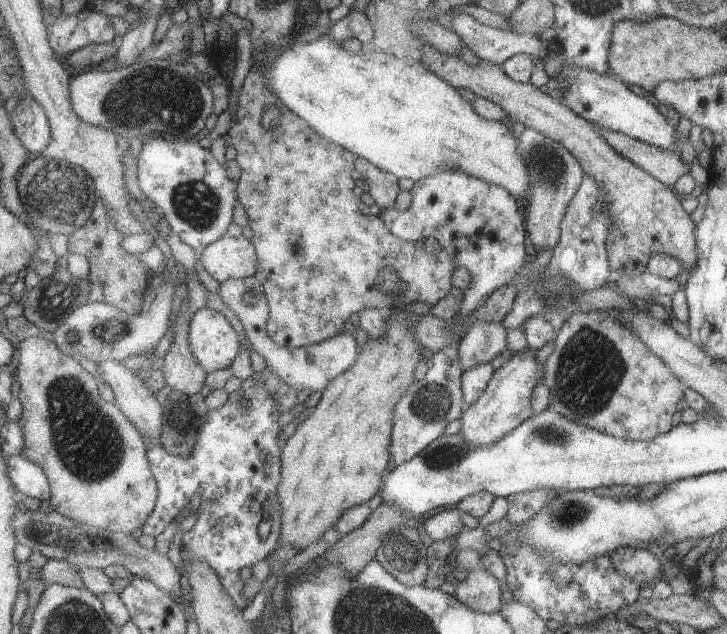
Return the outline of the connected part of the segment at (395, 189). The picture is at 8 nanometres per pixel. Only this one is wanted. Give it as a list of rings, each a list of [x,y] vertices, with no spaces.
[[[358,157],[358,172],[364,176],[362,184],[374,199],[375,209],[383,207],[393,212],[396,196],[402,190],[399,178],[362,157]]]

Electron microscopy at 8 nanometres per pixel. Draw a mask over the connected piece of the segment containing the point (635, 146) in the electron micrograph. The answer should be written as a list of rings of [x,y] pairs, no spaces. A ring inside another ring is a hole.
[[[600,127],[600,131],[618,154],[622,154],[672,189],[682,176],[690,174],[690,165],[681,160],[681,155],[676,150],[660,150],[608,128]]]

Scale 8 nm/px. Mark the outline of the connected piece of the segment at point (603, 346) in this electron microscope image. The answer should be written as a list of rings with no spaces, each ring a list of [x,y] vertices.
[[[606,311],[574,312],[564,322],[555,338],[554,351],[544,355],[543,381],[552,394],[550,410],[614,438],[633,441],[648,441],[666,434],[673,427],[676,404],[686,389],[668,365],[650,352],[634,330],[626,328],[614,318],[614,314]]]

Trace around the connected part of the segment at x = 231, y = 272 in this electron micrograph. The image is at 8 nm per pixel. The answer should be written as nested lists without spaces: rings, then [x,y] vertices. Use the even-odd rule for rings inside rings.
[[[226,235],[202,252],[201,262],[214,279],[223,283],[256,276],[260,256],[251,239]]]

